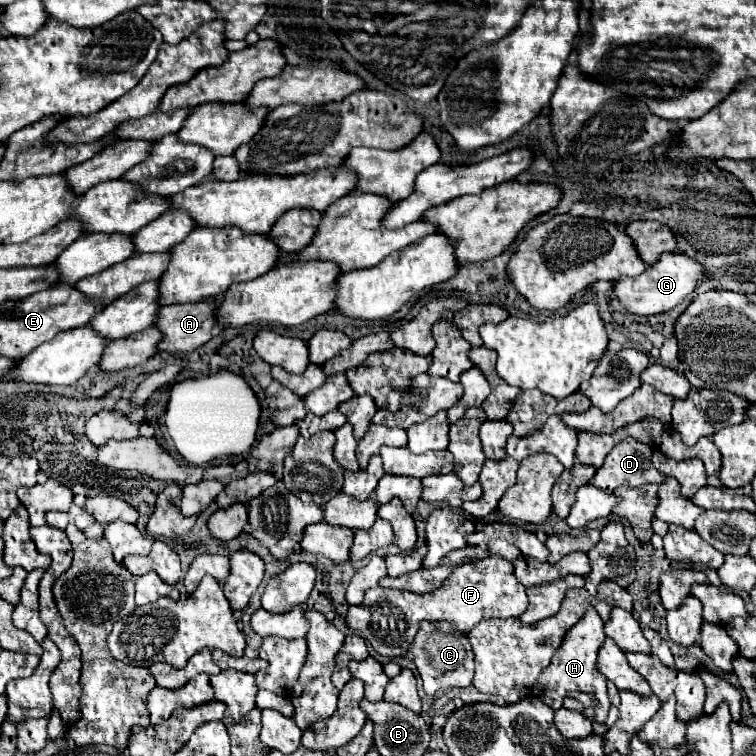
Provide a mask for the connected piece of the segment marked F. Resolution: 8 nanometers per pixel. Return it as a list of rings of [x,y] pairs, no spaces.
[[[490,556],[478,562],[468,562],[458,566],[448,580],[444,580],[438,592],[430,594],[410,594],[392,588],[370,588],[364,594],[360,606],[350,606],[346,614],[346,624],[366,638],[374,650],[384,658],[406,656],[420,622],[450,622],[458,632],[470,632],[478,622],[486,618],[518,618],[526,610],[528,598],[526,588],[518,584],[514,576],[514,566],[500,556]]]

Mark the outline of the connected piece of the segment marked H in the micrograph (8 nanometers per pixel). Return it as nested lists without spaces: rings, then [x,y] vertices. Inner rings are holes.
[[[588,608],[586,614],[582,616],[580,622],[576,622],[564,636],[562,646],[558,648],[558,652],[554,654],[554,660],[550,664],[550,668],[546,668],[546,672],[542,672],[540,680],[538,680],[538,688],[540,688],[540,698],[542,702],[546,702],[550,708],[558,710],[562,708],[562,700],[566,698],[566,694],[570,690],[580,690],[580,692],[590,692],[596,696],[597,704],[585,707],[584,715],[591,722],[604,724],[610,709],[610,700],[608,692],[606,692],[606,676],[598,670],[596,664],[596,656],[598,656],[598,648],[604,642],[604,622],[598,616],[598,612],[594,608]]]

